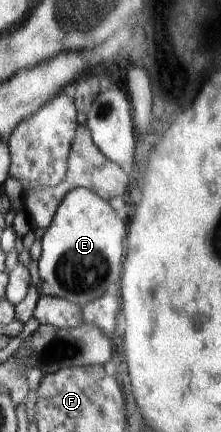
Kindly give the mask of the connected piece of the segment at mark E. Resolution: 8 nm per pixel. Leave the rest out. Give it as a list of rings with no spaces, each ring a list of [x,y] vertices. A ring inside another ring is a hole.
[[[77,187],[64,196],[41,244],[37,264],[42,295],[62,298],[83,308],[120,281],[126,255],[126,225],[108,205],[108,199],[88,188]]]

